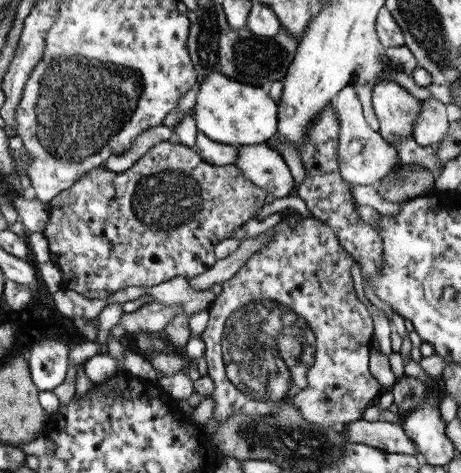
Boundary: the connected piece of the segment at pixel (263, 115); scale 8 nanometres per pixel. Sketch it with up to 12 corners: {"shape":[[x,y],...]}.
{"shape":[[219,72],[199,83],[197,131],[232,146],[277,132],[265,87]]}

